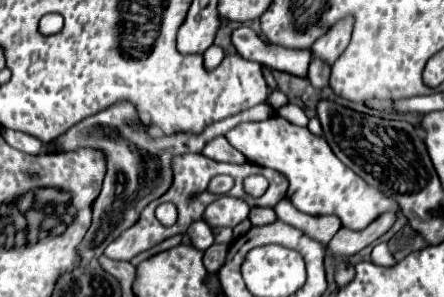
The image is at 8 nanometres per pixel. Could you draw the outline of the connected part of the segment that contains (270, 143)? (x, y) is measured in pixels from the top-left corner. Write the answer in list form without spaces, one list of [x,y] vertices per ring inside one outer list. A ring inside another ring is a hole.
[[[278,115],[268,117],[266,121],[258,121],[258,123],[240,123],[238,127],[234,127],[232,131],[226,133],[226,139],[240,151],[244,153],[244,157],[250,163],[256,165],[264,165],[270,167],[278,173],[282,173],[288,179],[288,191],[286,197],[290,199],[290,203],[298,209],[309,215],[329,215],[334,214],[340,221],[342,227],[346,229],[364,229],[368,227],[376,217],[392,211],[398,213],[400,207],[394,199],[382,195],[382,191],[378,191],[376,187],[370,187],[362,177],[354,175],[354,171],[350,171],[344,163],[340,163],[340,159],[332,153],[330,145],[326,143],[324,137],[318,137],[314,133],[310,133],[306,127],[298,127]]]

